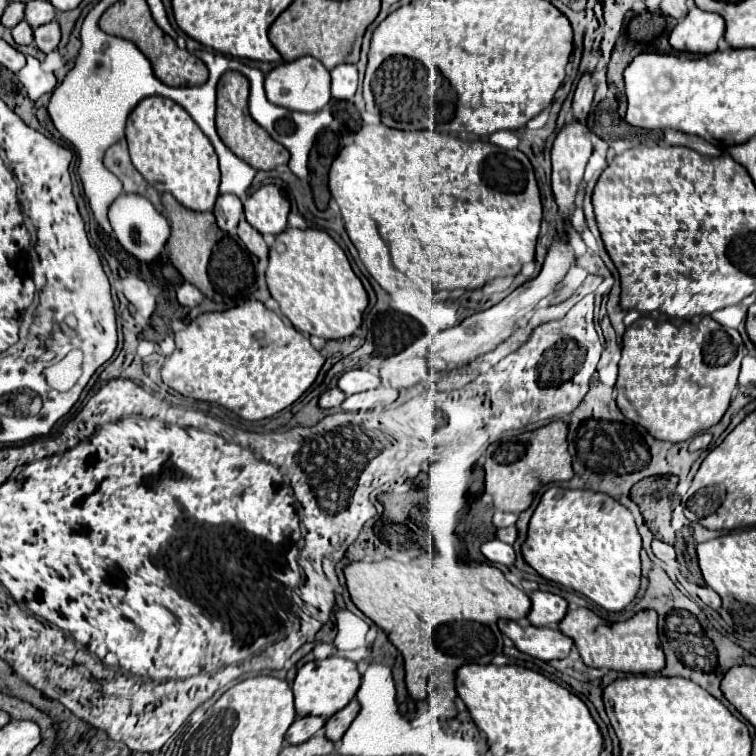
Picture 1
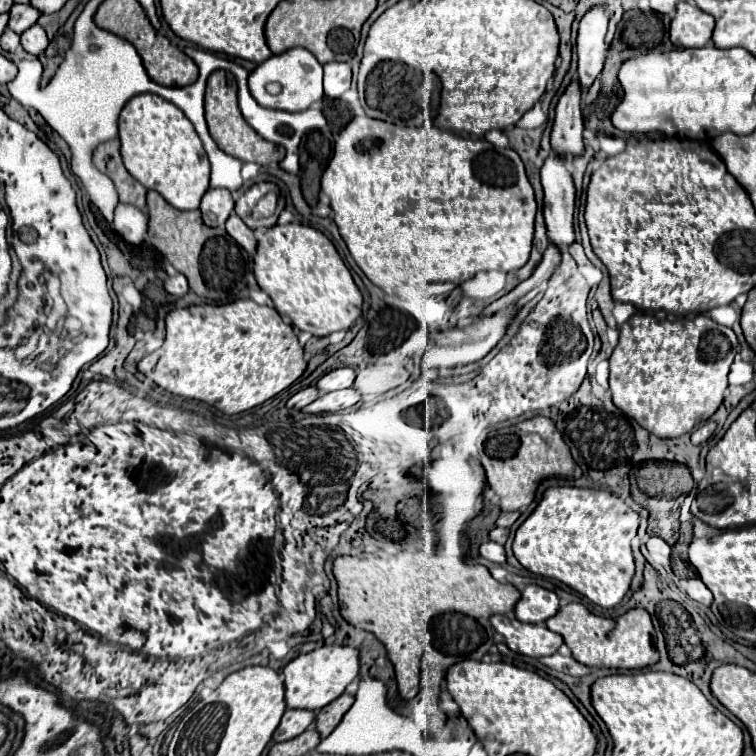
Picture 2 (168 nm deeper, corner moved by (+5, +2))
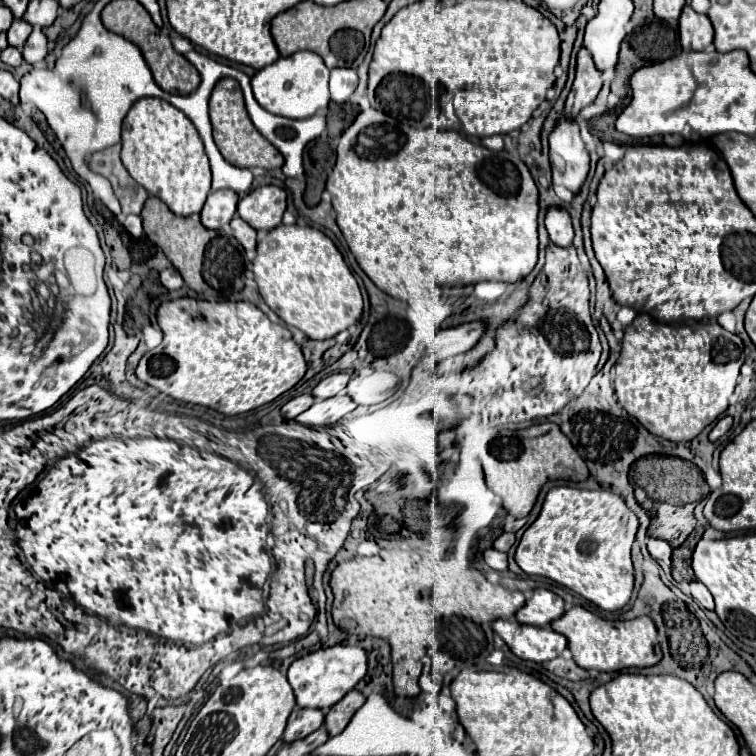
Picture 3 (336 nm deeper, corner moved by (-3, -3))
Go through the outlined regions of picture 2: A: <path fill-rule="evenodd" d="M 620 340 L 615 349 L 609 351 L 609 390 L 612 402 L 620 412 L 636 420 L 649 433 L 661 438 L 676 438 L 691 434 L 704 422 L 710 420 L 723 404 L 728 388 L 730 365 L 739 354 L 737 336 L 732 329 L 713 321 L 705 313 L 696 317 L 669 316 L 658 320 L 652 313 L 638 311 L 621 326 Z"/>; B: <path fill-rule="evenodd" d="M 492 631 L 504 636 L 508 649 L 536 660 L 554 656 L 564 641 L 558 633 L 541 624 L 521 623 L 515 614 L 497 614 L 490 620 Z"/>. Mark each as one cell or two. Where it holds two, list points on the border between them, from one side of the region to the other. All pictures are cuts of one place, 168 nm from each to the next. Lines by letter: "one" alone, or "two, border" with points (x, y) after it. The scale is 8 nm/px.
A: one
B: one

